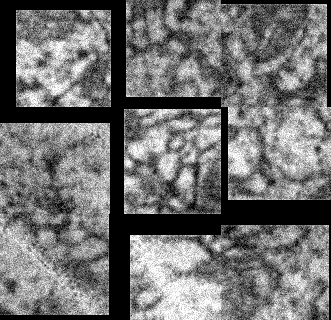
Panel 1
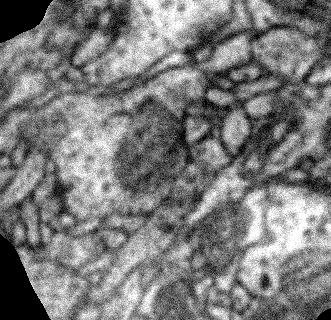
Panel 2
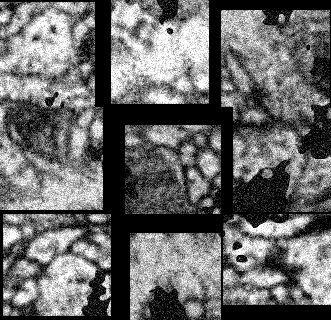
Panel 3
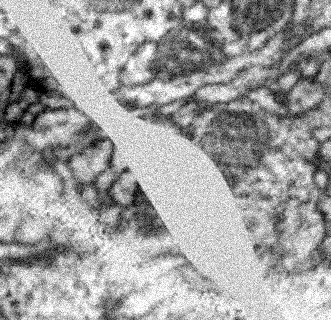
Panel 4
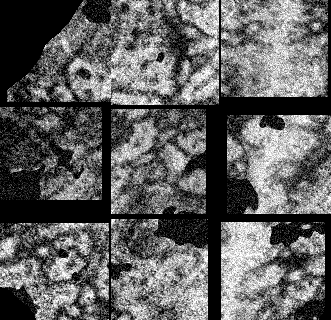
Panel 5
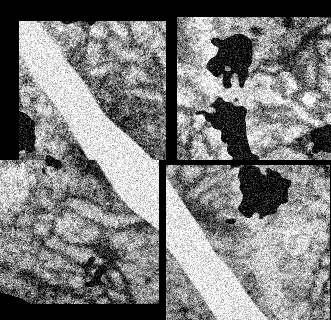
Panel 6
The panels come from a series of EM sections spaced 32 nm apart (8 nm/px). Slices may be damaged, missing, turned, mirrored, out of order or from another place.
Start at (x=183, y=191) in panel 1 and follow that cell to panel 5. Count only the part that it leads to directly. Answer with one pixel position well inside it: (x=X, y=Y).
(x=197, y=182)

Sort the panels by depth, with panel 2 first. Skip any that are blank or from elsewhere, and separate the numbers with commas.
2, 5, 4, 6, 3, 1

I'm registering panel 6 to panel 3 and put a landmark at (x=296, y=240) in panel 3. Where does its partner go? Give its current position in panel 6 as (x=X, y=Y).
(x=122, y=232)

